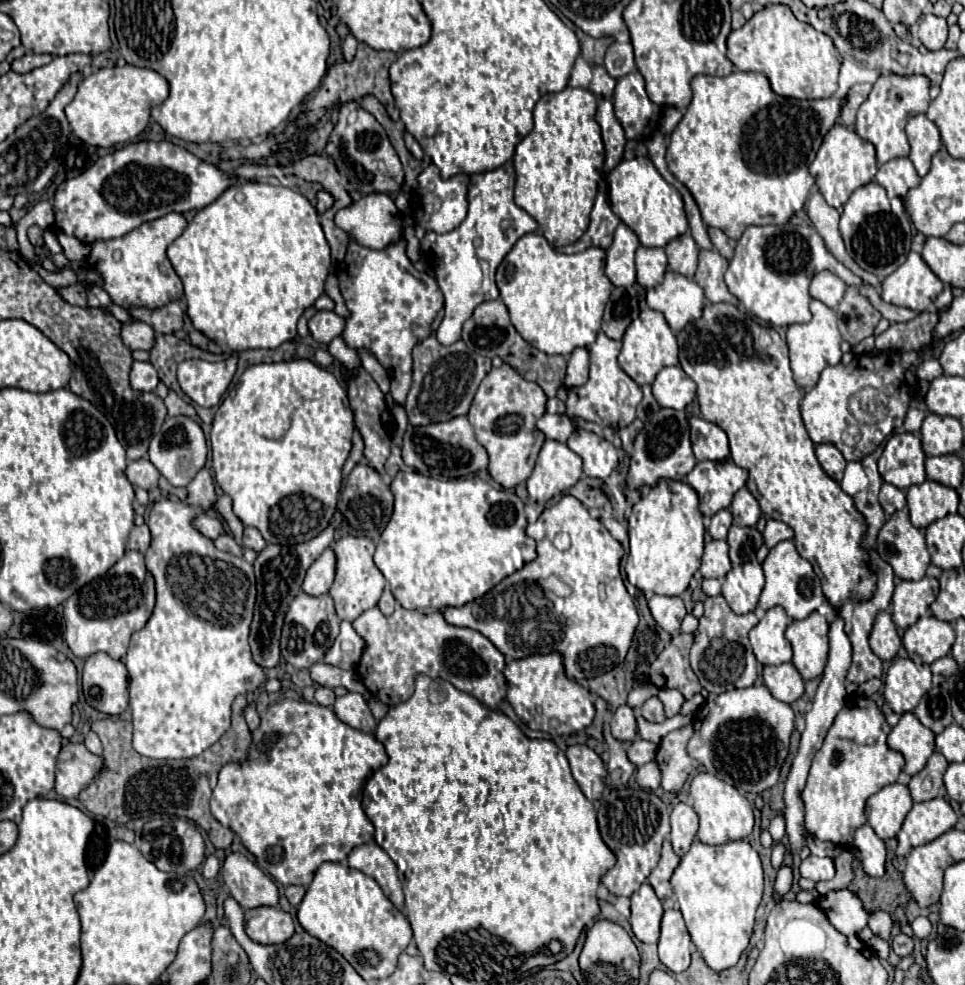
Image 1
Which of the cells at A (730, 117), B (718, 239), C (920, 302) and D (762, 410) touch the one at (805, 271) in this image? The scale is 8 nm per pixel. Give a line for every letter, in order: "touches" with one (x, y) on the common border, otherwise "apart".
A: touches (762, 225)
B: touches (735, 248)
C: touches (897, 304)
D: touches (757, 318)

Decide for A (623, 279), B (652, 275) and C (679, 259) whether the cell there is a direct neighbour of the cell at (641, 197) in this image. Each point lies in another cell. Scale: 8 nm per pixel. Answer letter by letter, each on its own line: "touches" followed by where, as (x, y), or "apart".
A: touches (632, 230)
B: touches (651, 246)
C: touches (674, 238)

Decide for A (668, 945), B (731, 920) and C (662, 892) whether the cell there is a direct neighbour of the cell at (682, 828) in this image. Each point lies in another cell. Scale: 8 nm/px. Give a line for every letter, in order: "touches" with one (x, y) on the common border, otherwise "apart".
A: apart
B: touches (688, 849)
C: touches (672, 848)

